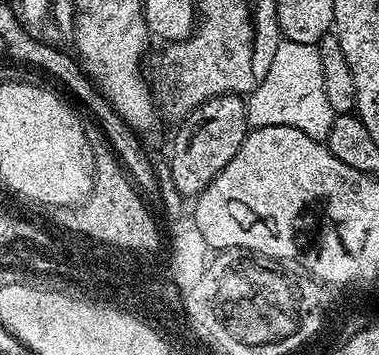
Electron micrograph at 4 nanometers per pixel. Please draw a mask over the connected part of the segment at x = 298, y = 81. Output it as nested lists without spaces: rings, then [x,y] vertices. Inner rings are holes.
[[[283,39],[277,45],[277,53],[273,53],[273,62],[269,65],[269,73],[265,73],[265,81],[261,81],[261,85],[246,96],[245,102],[247,122],[252,128],[289,125],[320,141],[326,140],[336,117],[325,98],[325,77],[321,77],[319,48],[316,44],[301,41]]]

